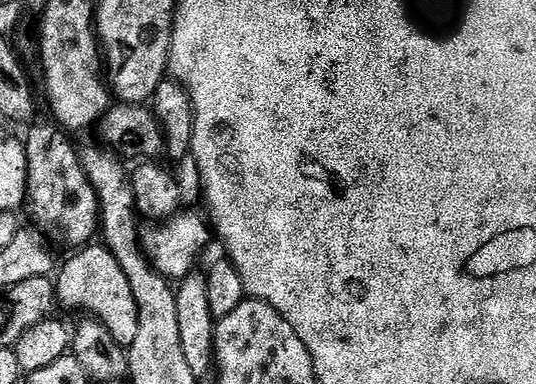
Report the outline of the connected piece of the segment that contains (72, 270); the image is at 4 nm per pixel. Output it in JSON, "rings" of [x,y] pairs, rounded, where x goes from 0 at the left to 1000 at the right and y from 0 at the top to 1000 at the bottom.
{"rings":[[[162,635],[132,661],[138,664],[118,693],[114,685],[104,714],[108,797],[123,807],[160,807],[153,813],[192,839],[213,867],[220,893],[239,906],[246,885],[254,885],[261,823],[254,771],[246,771],[239,719],[231,719],[216,667],[209,667],[203,641],[196,635]]]}

